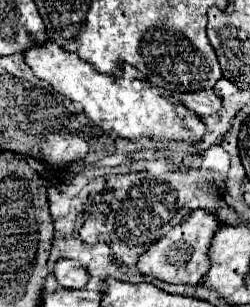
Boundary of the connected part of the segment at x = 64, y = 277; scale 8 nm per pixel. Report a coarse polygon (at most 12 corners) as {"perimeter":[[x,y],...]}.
{"perimeter":[[58,260],[54,278],[60,288],[80,290],[88,272],[78,260]]}

